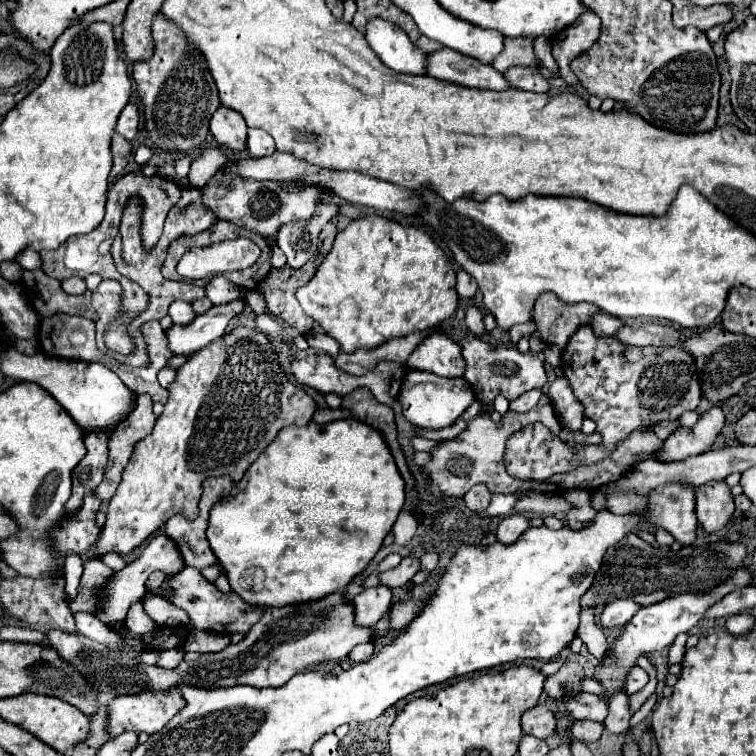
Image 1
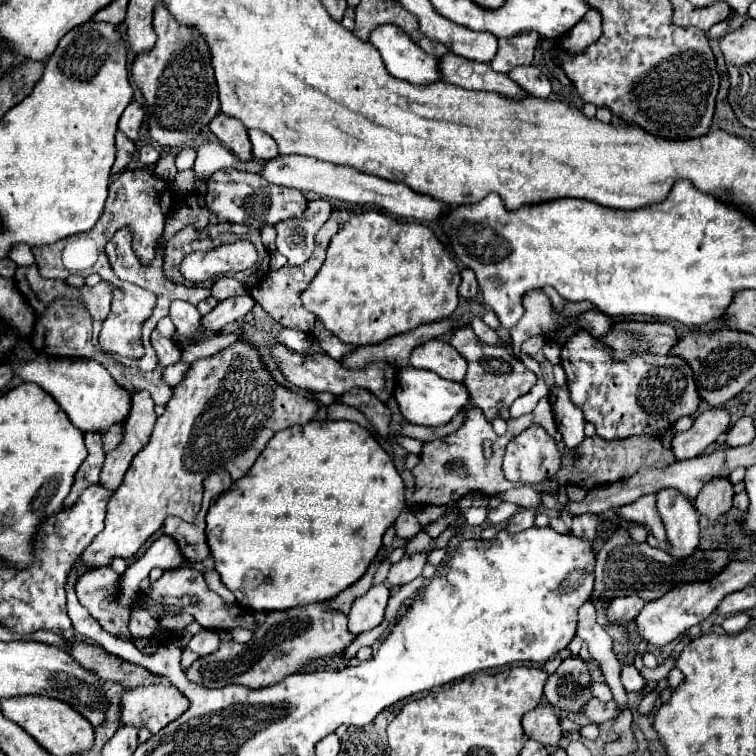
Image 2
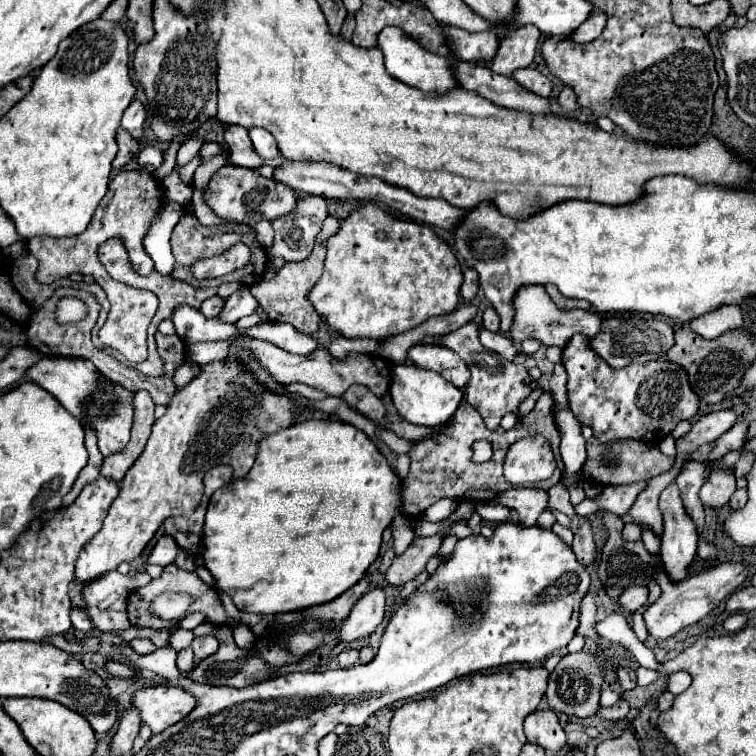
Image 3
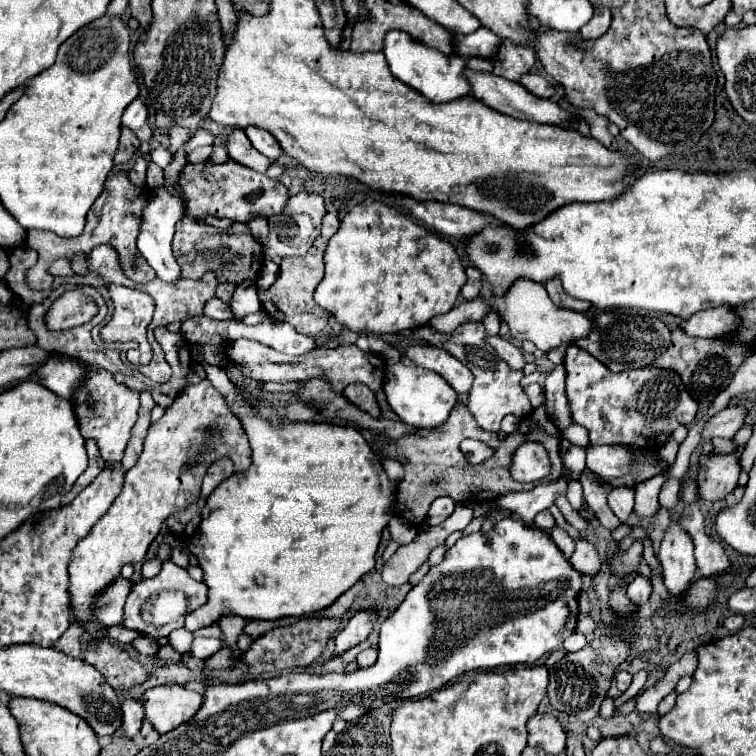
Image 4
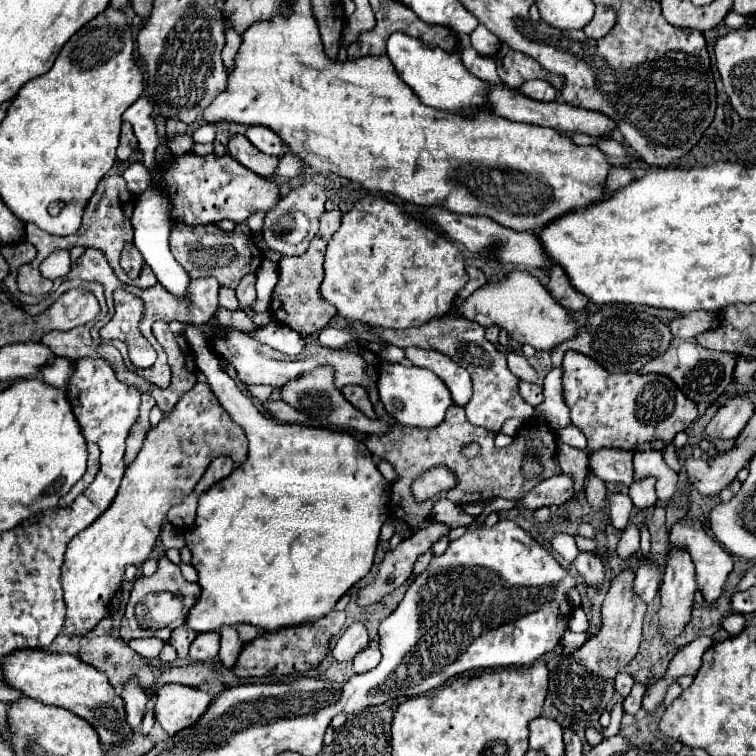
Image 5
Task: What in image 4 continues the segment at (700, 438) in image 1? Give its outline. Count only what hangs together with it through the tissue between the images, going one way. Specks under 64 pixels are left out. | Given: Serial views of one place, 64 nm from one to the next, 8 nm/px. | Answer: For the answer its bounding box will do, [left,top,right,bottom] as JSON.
[702,406,746,440]

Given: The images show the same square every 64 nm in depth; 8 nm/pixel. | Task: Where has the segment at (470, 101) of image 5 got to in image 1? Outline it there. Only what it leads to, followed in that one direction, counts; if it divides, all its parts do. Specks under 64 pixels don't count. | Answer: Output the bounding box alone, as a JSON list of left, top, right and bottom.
[366,18,426,74]

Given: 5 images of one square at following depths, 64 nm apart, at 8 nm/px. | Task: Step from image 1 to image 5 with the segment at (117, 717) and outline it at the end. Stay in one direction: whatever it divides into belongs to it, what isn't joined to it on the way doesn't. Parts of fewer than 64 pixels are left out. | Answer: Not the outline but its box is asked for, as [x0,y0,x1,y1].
[154,684,212,736]

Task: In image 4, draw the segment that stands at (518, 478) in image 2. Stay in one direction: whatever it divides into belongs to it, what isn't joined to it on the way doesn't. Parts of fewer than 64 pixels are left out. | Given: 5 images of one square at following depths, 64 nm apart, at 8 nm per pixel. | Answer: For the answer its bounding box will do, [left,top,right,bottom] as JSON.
[510,442,550,482]

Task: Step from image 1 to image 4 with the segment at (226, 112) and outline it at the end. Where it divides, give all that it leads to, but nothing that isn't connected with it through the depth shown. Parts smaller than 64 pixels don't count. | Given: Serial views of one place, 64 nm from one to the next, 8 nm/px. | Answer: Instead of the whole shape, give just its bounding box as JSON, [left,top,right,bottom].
[226,128,272,172]

